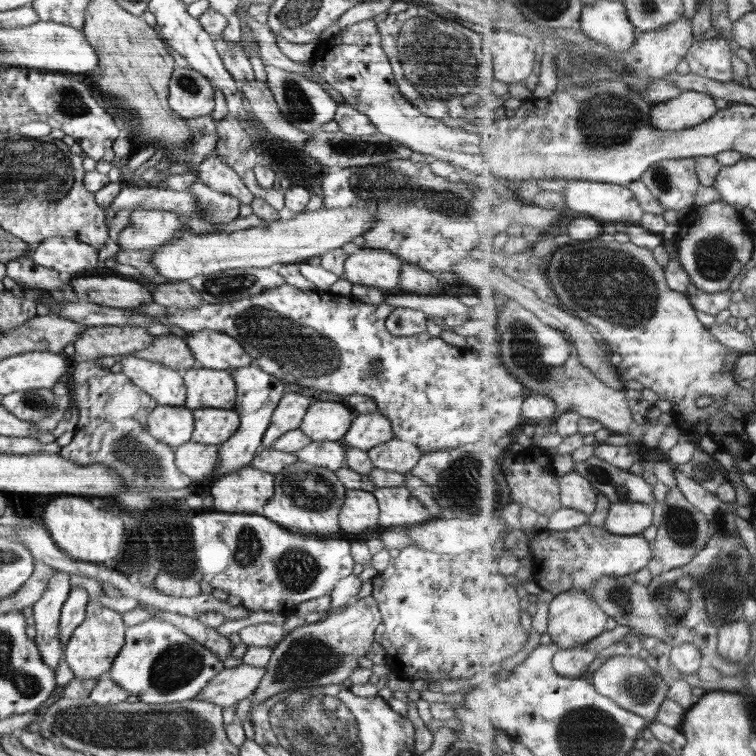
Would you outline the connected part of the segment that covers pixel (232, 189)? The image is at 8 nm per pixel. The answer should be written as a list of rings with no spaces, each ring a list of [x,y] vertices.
[[[219,154],[214,159],[204,158],[196,169],[202,182],[212,190],[237,198],[242,207],[253,205],[256,196],[246,188],[240,176],[236,174],[236,171],[230,165],[223,161]]]

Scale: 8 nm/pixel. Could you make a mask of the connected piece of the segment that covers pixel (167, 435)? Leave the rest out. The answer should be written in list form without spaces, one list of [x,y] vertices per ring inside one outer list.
[[[156,406],[147,419],[147,429],[156,440],[174,451],[191,440],[194,430],[192,410],[183,406]]]

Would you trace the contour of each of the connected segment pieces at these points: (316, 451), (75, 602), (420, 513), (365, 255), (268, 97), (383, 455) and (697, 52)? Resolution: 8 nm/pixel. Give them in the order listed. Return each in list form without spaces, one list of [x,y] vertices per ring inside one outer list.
[[[312,441],[295,455],[302,462],[336,472],[346,465],[345,449],[342,441]]]
[[[71,587],[59,618],[59,637],[63,650],[74,629],[84,620],[88,601],[88,593],[83,587]]]
[[[405,486],[377,488],[372,494],[380,509],[380,526],[401,529],[425,523],[432,518],[428,509]]]
[[[359,248],[355,254],[348,255],[344,264],[343,279],[362,286],[372,286],[389,292],[390,289],[398,286],[400,281],[403,258],[392,254],[390,251],[380,251],[372,248]]]
[[[258,80],[244,82],[240,89],[244,98],[250,102],[254,116],[262,122],[273,138],[302,144],[315,135],[315,132],[302,132],[298,128],[294,128],[294,125],[282,116],[271,90],[264,82]]]
[[[396,438],[377,444],[367,453],[375,468],[399,472],[400,474],[410,473],[423,455],[414,443],[404,442]]]
[[[710,37],[696,42],[686,59],[695,73],[732,82],[736,80],[732,54],[733,45],[727,37]]]

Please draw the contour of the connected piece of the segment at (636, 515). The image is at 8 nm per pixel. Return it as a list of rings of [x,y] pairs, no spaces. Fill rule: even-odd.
[[[615,502],[607,528],[621,535],[642,535],[654,524],[654,505],[646,502]]]

